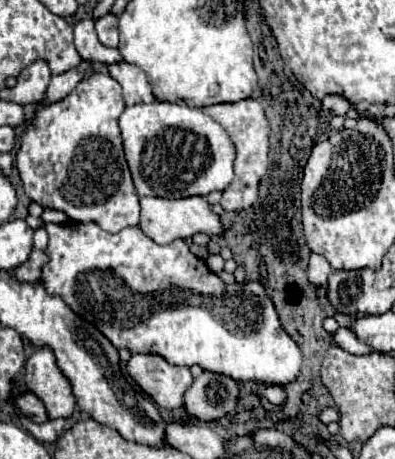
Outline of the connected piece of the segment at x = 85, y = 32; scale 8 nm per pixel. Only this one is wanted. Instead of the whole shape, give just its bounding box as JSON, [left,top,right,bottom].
[74,19,122,65]

